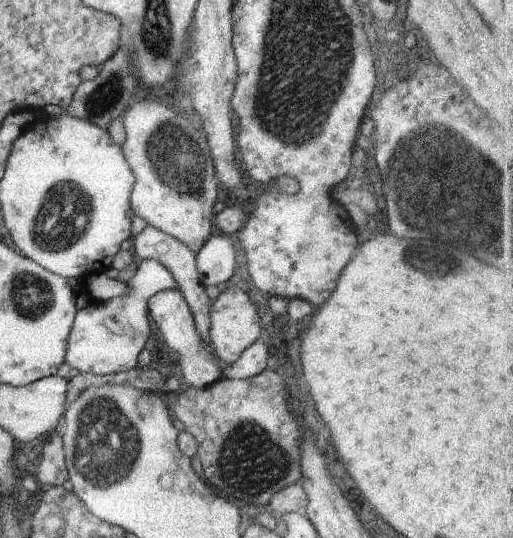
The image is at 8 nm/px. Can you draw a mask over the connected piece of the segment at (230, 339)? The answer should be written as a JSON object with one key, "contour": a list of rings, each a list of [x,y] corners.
{"contour":[[[228,288],[211,302],[210,311],[210,339],[215,351],[216,359],[222,365],[236,363],[242,351],[261,339],[260,317],[255,305],[250,302],[248,294],[240,288]]]}

